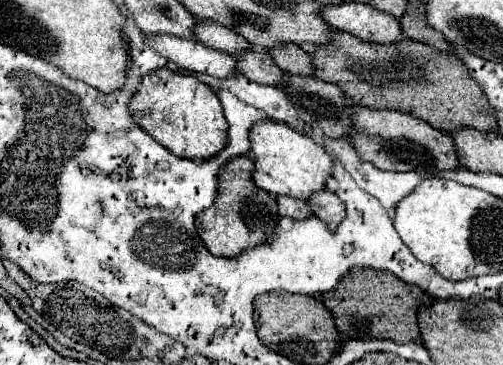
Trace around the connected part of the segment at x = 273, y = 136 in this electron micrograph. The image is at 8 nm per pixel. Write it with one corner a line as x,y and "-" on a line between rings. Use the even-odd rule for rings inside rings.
266,119
250,129
250,141
252,153
256,157
254,181
258,187
272,195
288,195
306,201
312,193
322,191
326,181
332,177
332,157
324,151
322,145
318,145
308,135
294,131
292,127

